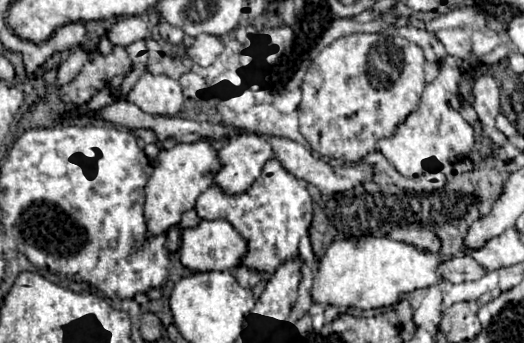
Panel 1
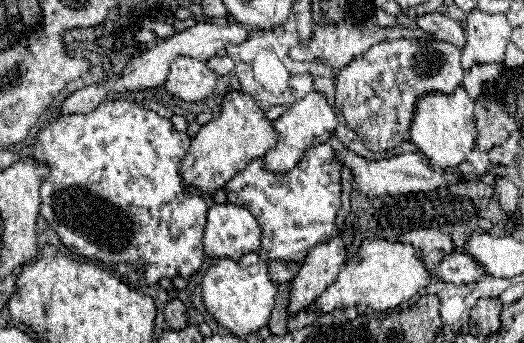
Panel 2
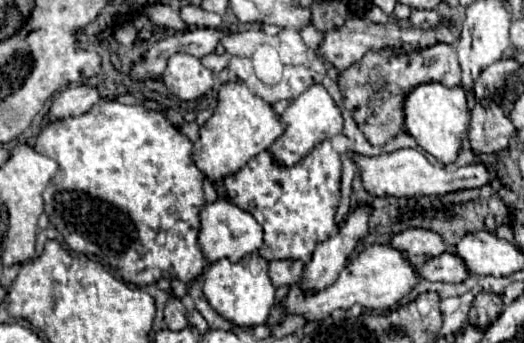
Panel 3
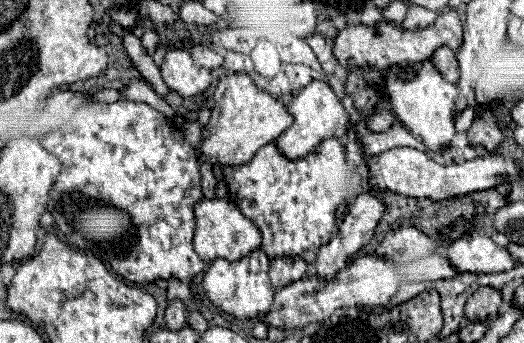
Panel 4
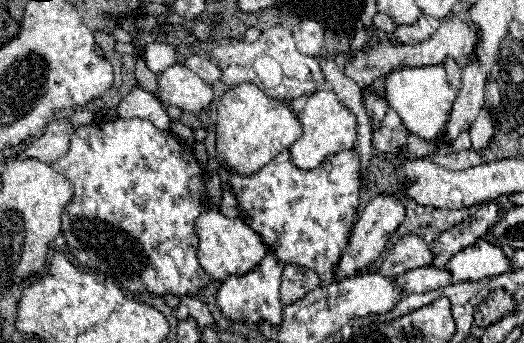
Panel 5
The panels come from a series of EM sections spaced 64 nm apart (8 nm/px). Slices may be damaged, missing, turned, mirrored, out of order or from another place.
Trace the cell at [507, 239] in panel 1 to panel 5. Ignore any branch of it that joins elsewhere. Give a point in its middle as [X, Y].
[480, 261]

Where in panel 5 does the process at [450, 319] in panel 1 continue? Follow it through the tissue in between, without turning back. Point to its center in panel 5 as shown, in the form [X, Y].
[498, 305]

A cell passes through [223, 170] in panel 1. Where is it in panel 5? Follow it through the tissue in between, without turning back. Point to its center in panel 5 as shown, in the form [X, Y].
[327, 128]

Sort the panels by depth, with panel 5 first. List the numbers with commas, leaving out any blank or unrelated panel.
5, 4, 3, 2, 1

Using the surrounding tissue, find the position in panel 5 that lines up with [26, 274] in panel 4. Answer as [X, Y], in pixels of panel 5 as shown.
[37, 298]

